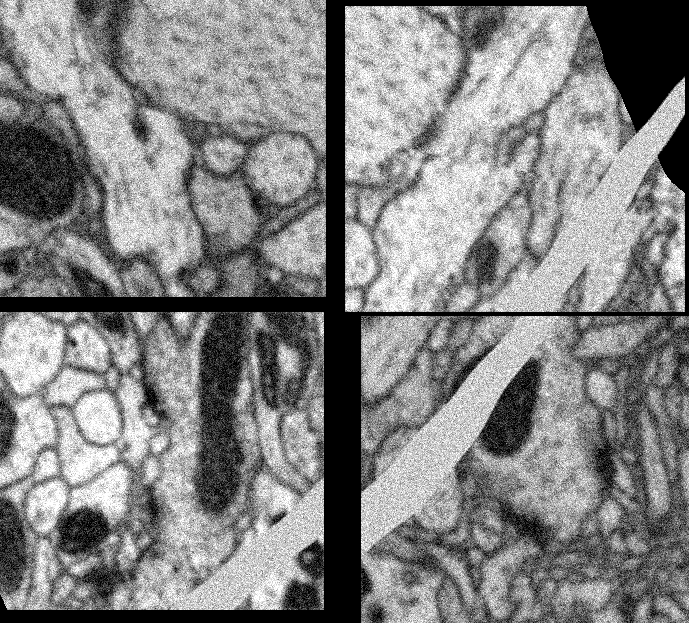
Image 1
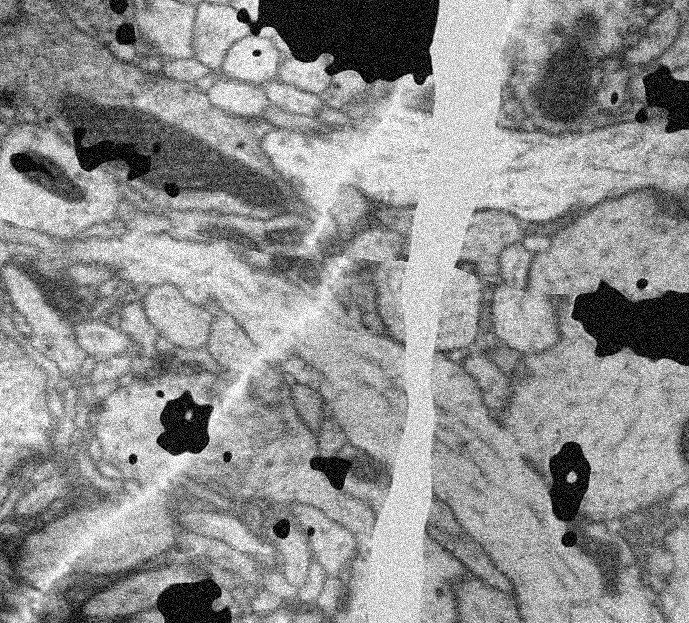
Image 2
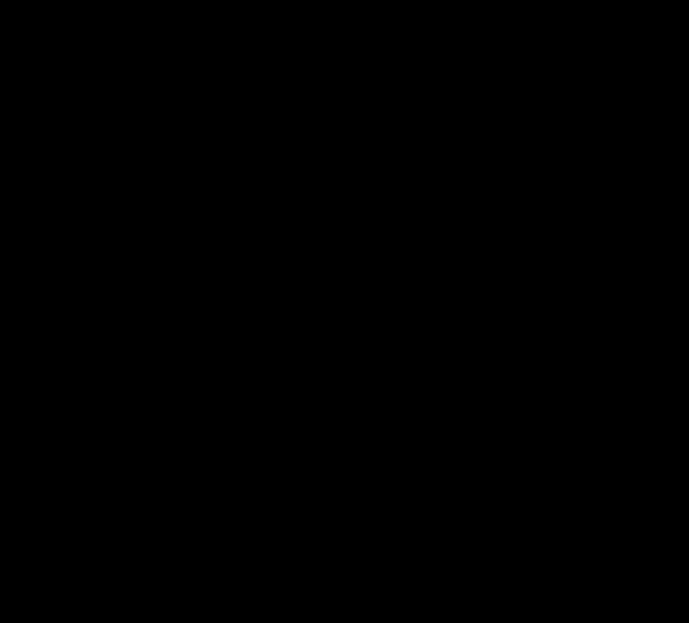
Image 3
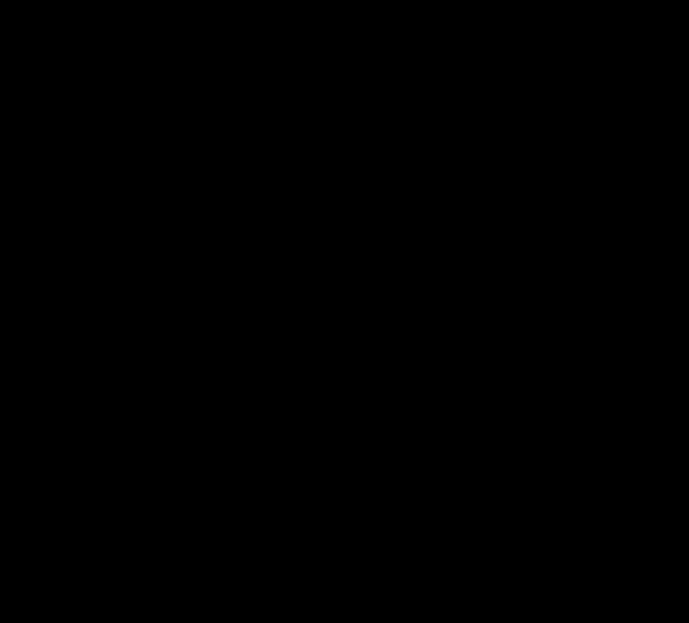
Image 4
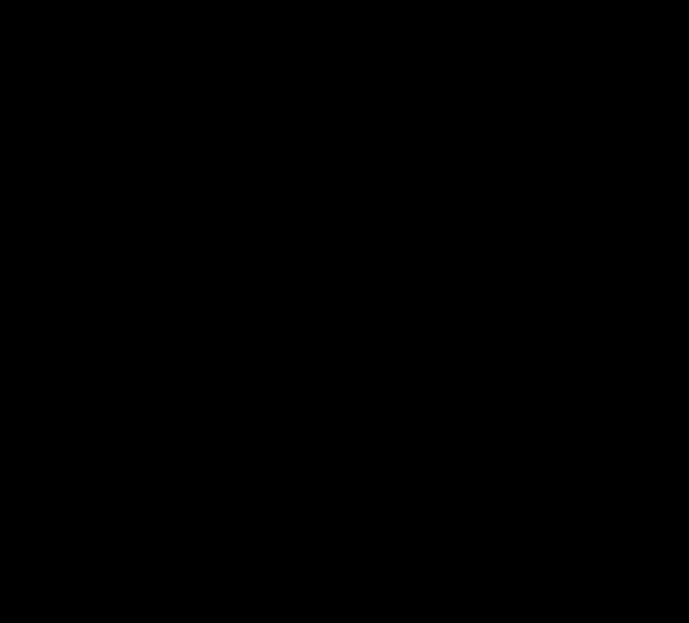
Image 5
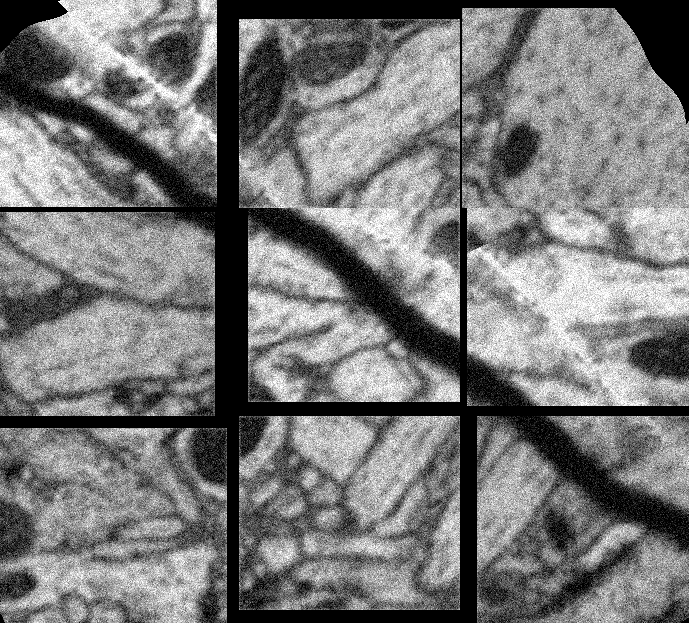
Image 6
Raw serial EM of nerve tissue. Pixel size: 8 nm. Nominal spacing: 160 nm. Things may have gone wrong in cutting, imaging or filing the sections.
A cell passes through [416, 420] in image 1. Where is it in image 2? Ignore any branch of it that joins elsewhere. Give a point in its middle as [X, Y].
[228, 344]

